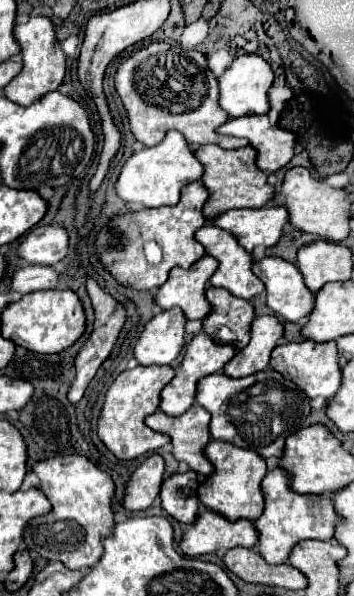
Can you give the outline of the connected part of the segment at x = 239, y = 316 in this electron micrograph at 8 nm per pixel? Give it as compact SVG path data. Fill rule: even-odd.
M206 288L206 298L212 306L210 314L202 318L202 332L214 334L216 326L226 326L234 334L234 348L244 348L250 340L250 324L254 320L254 308L248 300L232 296L224 288Z

